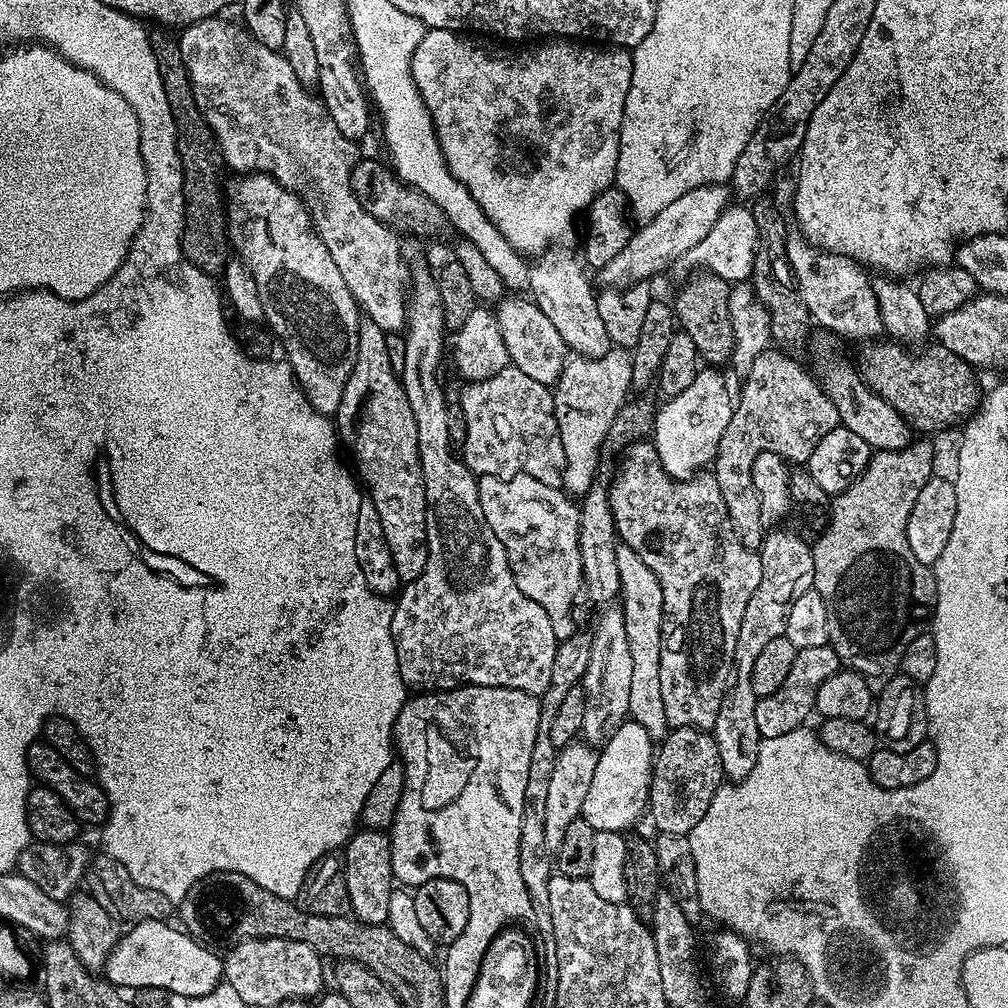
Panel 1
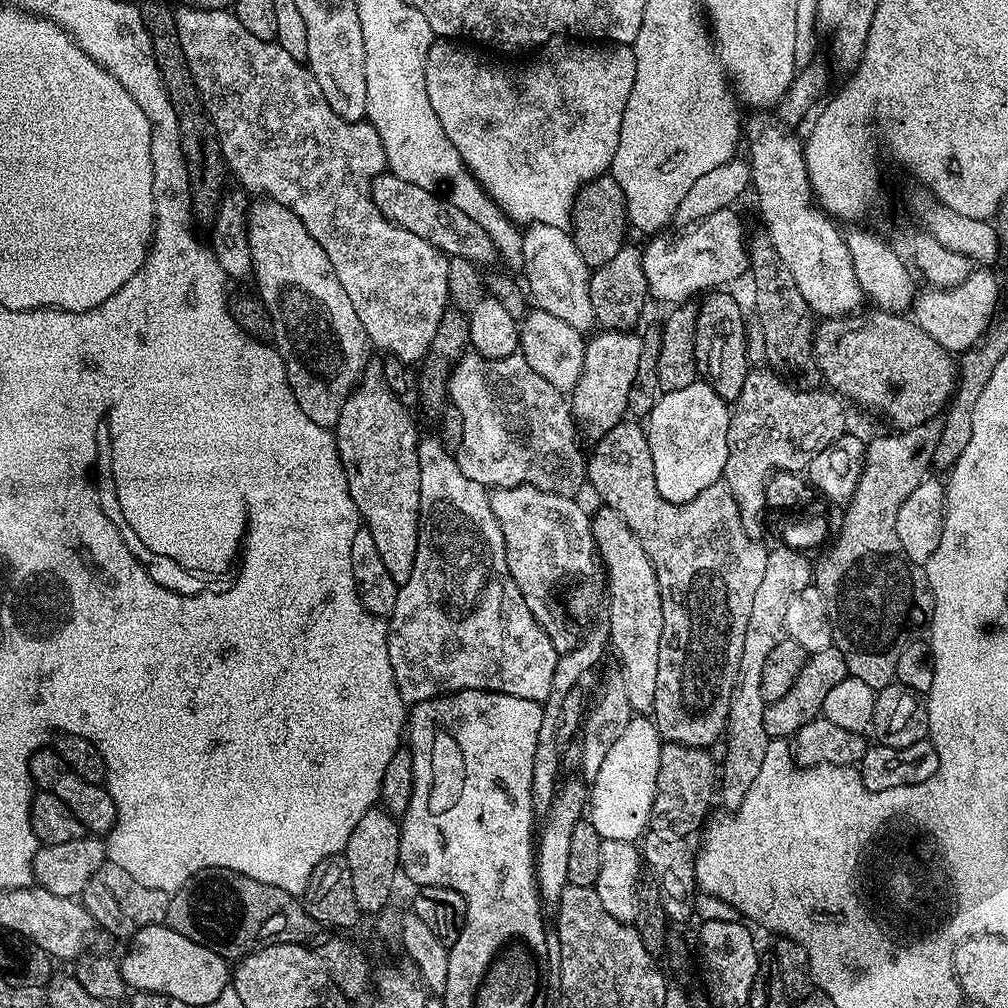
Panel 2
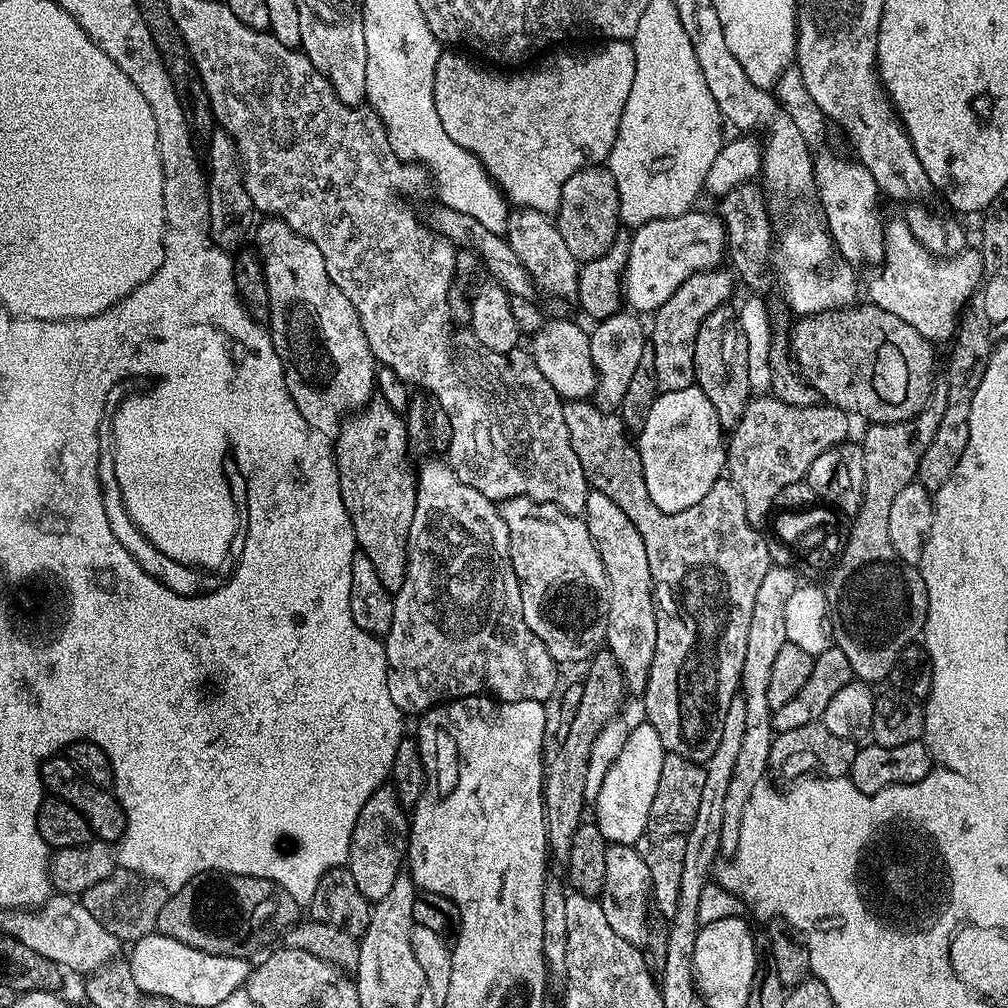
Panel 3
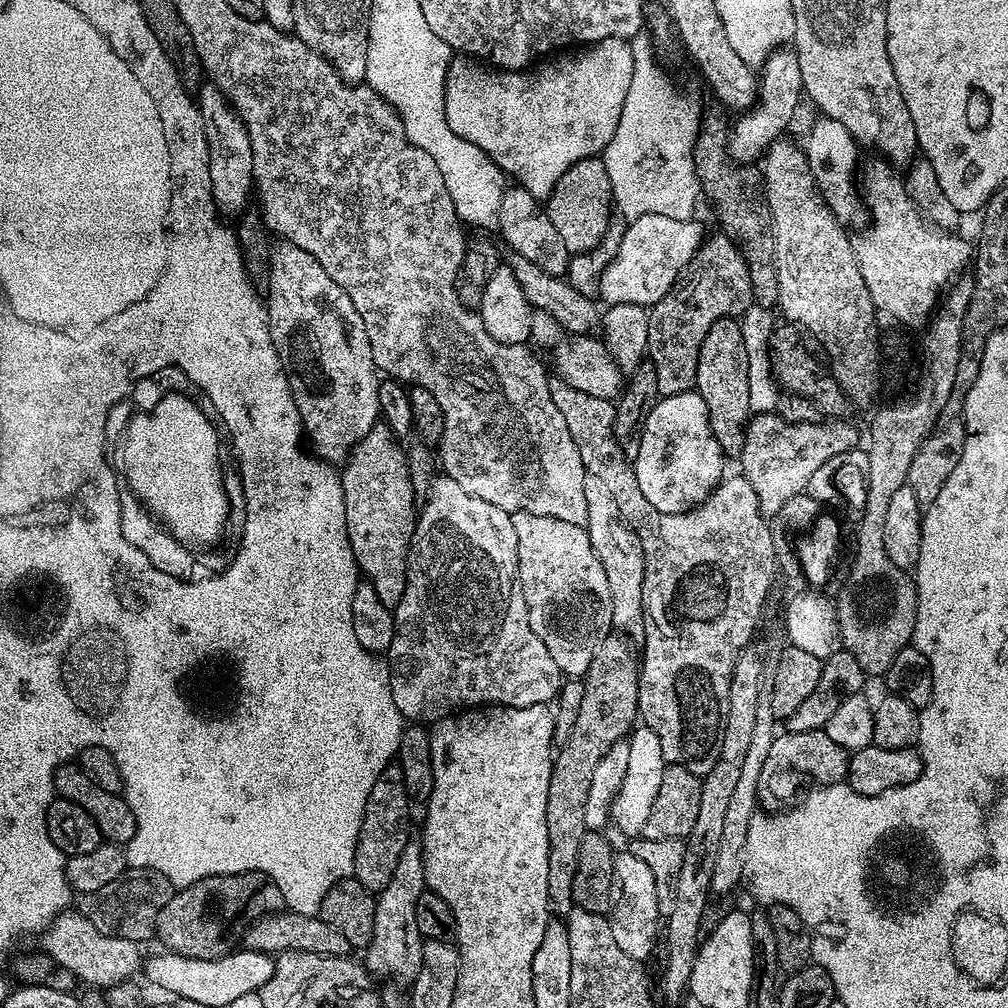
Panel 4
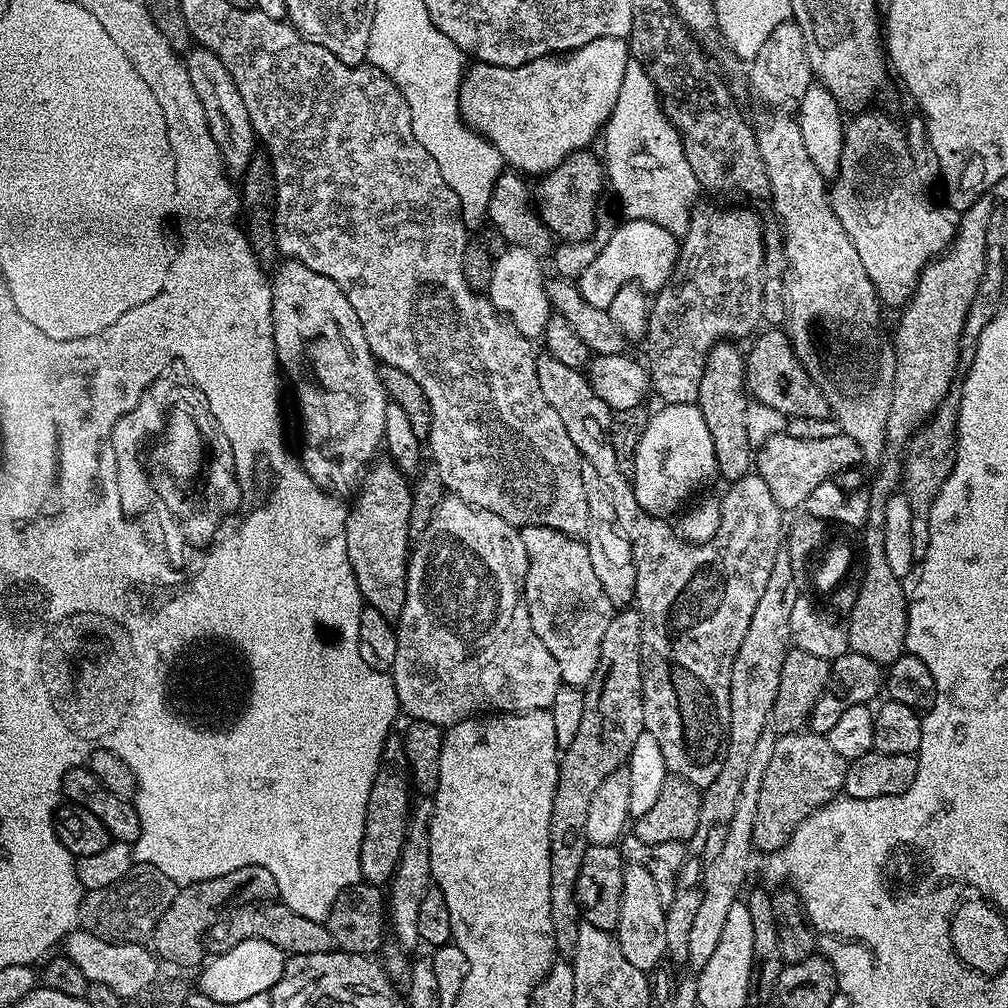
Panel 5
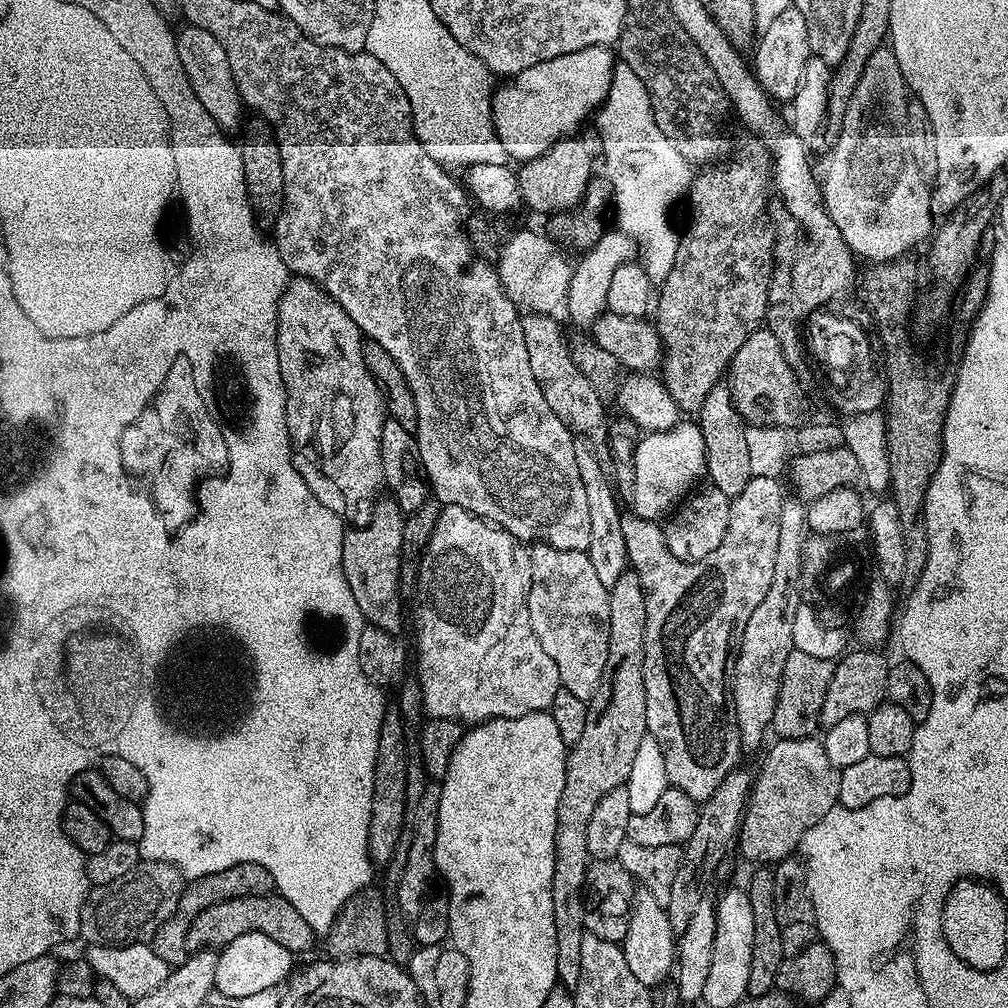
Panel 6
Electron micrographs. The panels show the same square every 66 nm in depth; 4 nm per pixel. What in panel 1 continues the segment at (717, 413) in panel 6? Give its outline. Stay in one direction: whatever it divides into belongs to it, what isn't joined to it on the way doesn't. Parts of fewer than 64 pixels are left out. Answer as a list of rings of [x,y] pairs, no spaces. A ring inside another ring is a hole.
[[[712,273],[696,275],[700,276],[686,281],[674,299],[676,319],[682,331],[694,338],[694,346],[700,351],[700,360],[705,365],[724,366],[731,361],[734,350],[734,328],[730,326],[728,301],[730,284]]]

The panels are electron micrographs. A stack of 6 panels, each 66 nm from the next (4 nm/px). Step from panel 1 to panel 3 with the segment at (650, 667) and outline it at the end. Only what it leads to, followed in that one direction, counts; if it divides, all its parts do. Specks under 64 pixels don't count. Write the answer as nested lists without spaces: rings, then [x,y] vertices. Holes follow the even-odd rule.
[[[589,491],[584,512],[590,538],[594,538],[594,546],[602,558],[608,579],[610,610],[604,635],[606,648],[622,666],[625,689],[629,693],[642,694],[650,678],[654,642],[658,636],[656,597],[652,595],[652,575],[650,562],[646,558],[646,545],[642,542],[642,534],[638,534],[638,526],[634,526],[634,522],[630,522],[625,512],[611,498],[606,498],[606,494]]]

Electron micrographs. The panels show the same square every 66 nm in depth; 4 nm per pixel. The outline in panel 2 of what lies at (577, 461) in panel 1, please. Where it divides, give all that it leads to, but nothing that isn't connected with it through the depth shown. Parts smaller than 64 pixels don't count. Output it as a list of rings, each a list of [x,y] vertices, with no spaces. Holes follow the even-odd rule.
[[[600,330],[593,340],[584,346],[584,365],[578,382],[570,393],[570,411],[584,428],[599,438],[611,430],[628,412],[630,382],[634,382],[634,373],[638,370],[638,354],[642,354],[640,336],[632,330]]]

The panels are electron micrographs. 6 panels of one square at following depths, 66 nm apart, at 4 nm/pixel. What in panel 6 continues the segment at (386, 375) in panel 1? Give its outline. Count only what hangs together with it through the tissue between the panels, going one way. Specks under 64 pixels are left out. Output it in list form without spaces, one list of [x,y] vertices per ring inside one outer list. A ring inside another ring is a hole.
[[[392,498],[375,501],[370,522],[352,526],[344,533],[342,542],[342,570],[354,603],[362,610],[369,625],[391,634],[398,633],[403,622],[404,608],[400,605],[400,555],[402,554],[405,513]]]

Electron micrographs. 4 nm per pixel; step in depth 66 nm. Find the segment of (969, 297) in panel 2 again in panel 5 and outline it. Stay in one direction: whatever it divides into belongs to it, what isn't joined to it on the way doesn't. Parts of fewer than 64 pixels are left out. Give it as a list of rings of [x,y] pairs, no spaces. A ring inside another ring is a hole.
[[[860,110],[855,113],[853,120],[847,121],[844,130],[844,145],[842,146],[842,162],[840,169],[836,175],[836,179],[830,184],[830,197],[834,214],[838,216],[839,222],[842,222],[842,227],[846,234],[849,235],[849,240],[854,244],[855,250],[858,250],[858,255],[862,258],[862,265],[866,268],[866,274],[870,276],[870,282],[876,287],[876,295],[885,305],[888,306],[903,306],[907,304],[912,296],[912,291],[916,288],[916,283],[920,280],[920,269],[928,263],[929,260],[940,255],[945,248],[951,244],[952,239],[956,237],[956,226],[953,217],[948,217],[940,208],[935,208],[926,197],[920,193],[922,189],[921,181],[916,179],[914,174],[914,162],[910,162],[910,150],[908,149],[908,138],[903,127],[900,128],[887,116],[884,112],[872,112],[873,110]]]

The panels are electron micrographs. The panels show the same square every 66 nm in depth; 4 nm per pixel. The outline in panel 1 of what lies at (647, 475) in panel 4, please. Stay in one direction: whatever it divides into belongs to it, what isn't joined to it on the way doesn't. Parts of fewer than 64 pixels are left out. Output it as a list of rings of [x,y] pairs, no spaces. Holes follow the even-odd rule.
[[[712,366],[699,369],[690,382],[682,390],[682,394],[667,397],[659,405],[656,413],[656,425],[652,427],[651,439],[656,446],[656,453],[666,474],[673,480],[689,480],[716,459],[718,442],[730,426],[730,418],[734,407],[734,392],[728,389],[724,381],[723,371]]]

